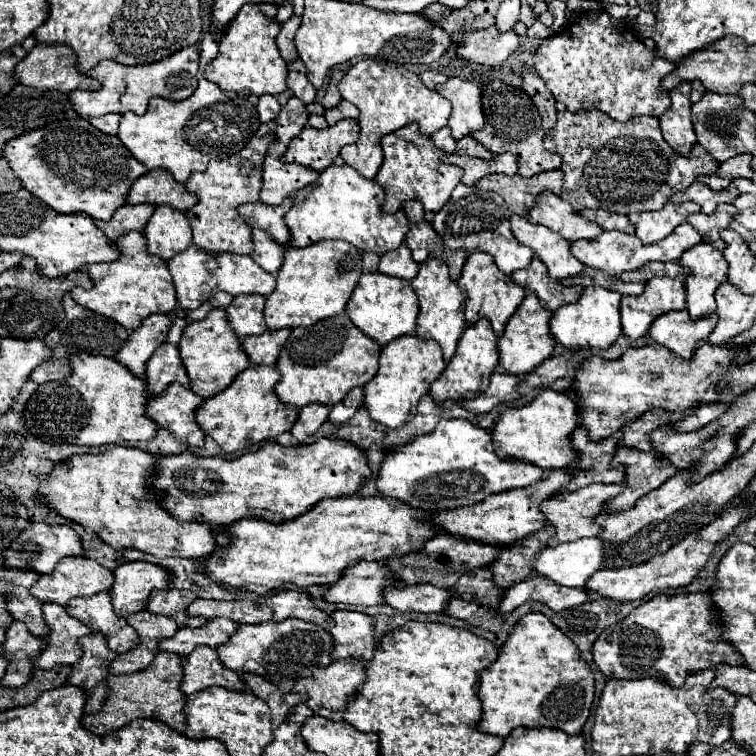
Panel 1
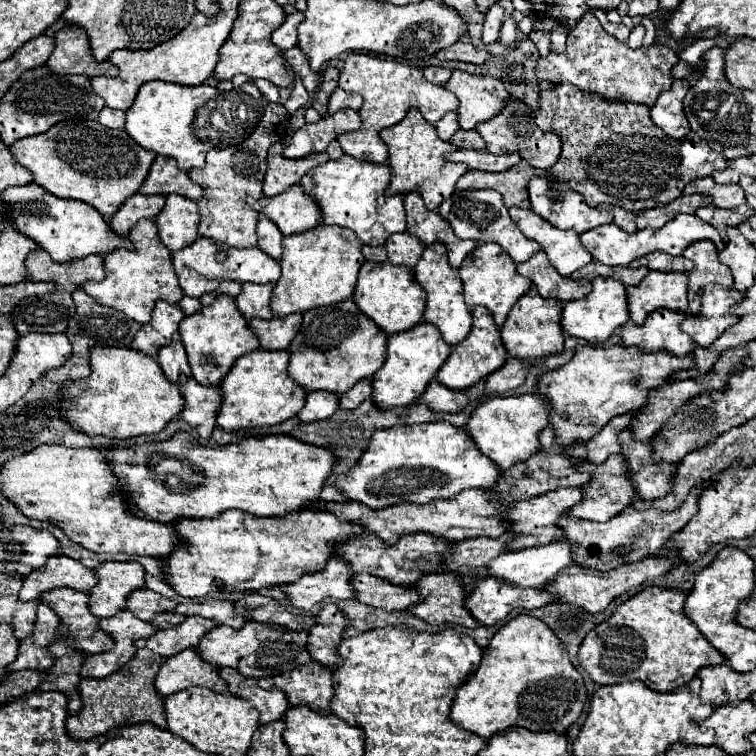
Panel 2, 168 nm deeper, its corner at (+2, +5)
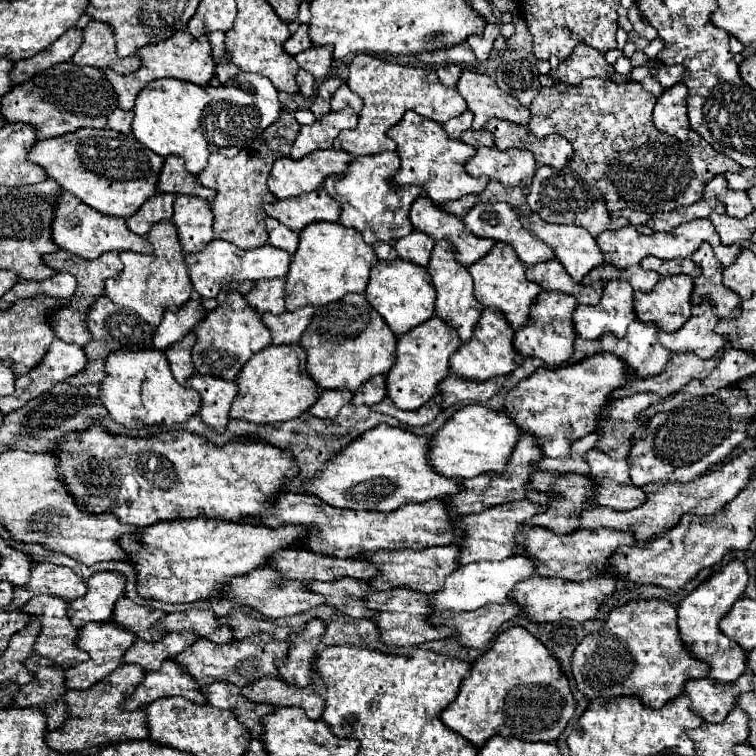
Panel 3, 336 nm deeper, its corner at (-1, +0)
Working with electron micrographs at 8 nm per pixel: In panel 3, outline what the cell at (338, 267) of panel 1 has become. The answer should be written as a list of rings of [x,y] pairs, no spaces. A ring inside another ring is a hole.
[[[315,222],[301,230],[297,252],[291,258],[285,284],[285,310],[293,312],[303,306],[325,306],[341,300],[351,292],[365,292],[369,270],[377,264],[377,256],[361,234],[339,222]]]

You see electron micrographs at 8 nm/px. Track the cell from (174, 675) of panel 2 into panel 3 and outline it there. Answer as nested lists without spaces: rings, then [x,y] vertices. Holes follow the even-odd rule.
[[[167,660],[161,666],[161,670],[145,674],[139,688],[125,702],[125,710],[147,706],[149,702],[155,702],[157,698],[165,698],[165,696],[181,696],[197,704],[207,704],[205,694],[201,692],[195,678],[191,678],[191,674],[185,668],[181,668],[181,664],[177,664],[175,660]]]

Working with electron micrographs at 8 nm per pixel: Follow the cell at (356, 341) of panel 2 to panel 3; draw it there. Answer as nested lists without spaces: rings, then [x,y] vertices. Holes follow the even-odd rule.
[[[347,294],[337,302],[317,308],[299,340],[301,348],[307,352],[307,372],[319,388],[347,388],[353,392],[369,378],[389,372],[395,362],[395,342],[395,334],[363,294]]]

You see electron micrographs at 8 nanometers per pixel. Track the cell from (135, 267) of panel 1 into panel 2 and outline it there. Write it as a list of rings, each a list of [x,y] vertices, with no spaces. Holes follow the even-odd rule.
[[[142,219],[136,223],[136,227],[130,231],[128,237],[134,243],[134,249],[114,249],[112,253],[108,253],[104,263],[106,279],[100,283],[86,281],[82,289],[90,293],[98,303],[124,311],[130,319],[138,323],[148,323],[154,303],[158,299],[164,299],[168,303],[178,303],[184,297],[184,293],[174,273],[172,253],[160,241],[156,223],[152,219]]]

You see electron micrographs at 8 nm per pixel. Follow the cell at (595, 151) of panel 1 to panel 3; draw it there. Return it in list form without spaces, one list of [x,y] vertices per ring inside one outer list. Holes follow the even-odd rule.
[[[587,78],[579,86],[557,84],[551,88],[541,88],[529,108],[531,120],[527,126],[537,138],[559,134],[571,142],[575,154],[567,162],[567,168],[571,168],[585,184],[597,186],[597,190],[601,190],[609,212],[631,208],[655,214],[681,206],[691,206],[693,202],[701,200],[703,186],[707,180],[723,172],[741,170],[735,160],[729,160],[725,154],[719,154],[707,142],[703,146],[695,146],[691,142],[681,142],[669,134],[659,132],[651,122],[653,106],[655,98],[647,90],[643,90],[639,82],[615,84],[603,78]]]

